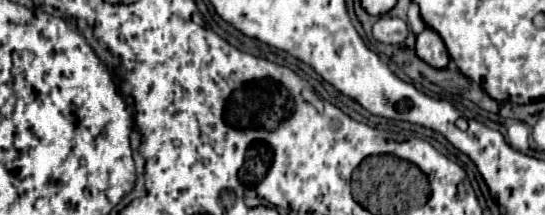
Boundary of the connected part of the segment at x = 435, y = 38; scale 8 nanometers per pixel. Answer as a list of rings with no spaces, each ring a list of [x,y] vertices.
[[[429,27],[417,37],[417,55],[435,69],[445,69],[449,65],[449,53],[443,39]]]

